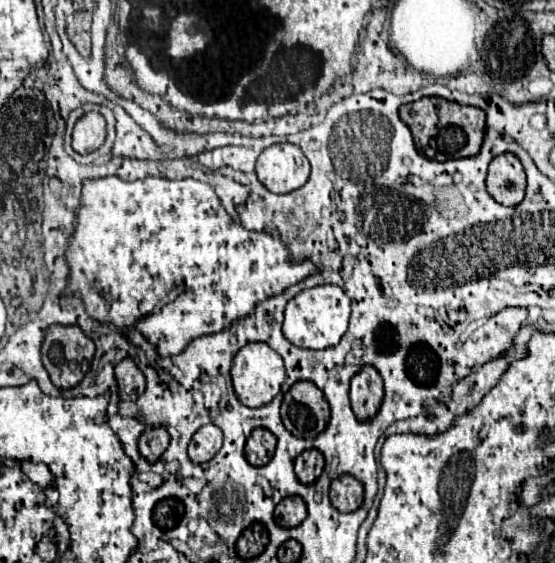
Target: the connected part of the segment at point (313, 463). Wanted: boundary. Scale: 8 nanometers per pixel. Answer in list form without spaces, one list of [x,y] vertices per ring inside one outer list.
[[[311,448],[311,450],[303,450],[297,458],[295,458],[295,474],[299,476],[299,480],[303,484],[313,484],[321,472],[323,472],[325,460],[321,456],[319,450]]]

